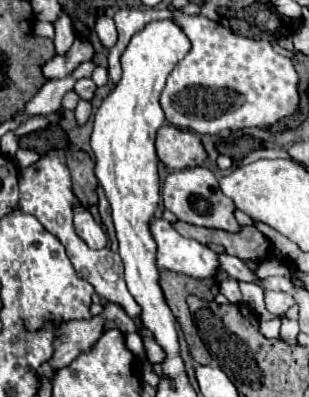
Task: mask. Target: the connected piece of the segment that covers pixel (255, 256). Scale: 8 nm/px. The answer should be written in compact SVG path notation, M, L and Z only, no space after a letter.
M176 221L176 223L172 223L172 227L180 235L196 239L198 243L204 243L204 245L218 243L226 249L226 253L236 255L238 259L248 261L248 263L260 261L262 257L270 259L270 241L266 243L266 237L256 227L250 227L250 225L240 227L238 233L218 231L218 229L210 229L210 227L196 227L196 225L190 225L184 221Z

